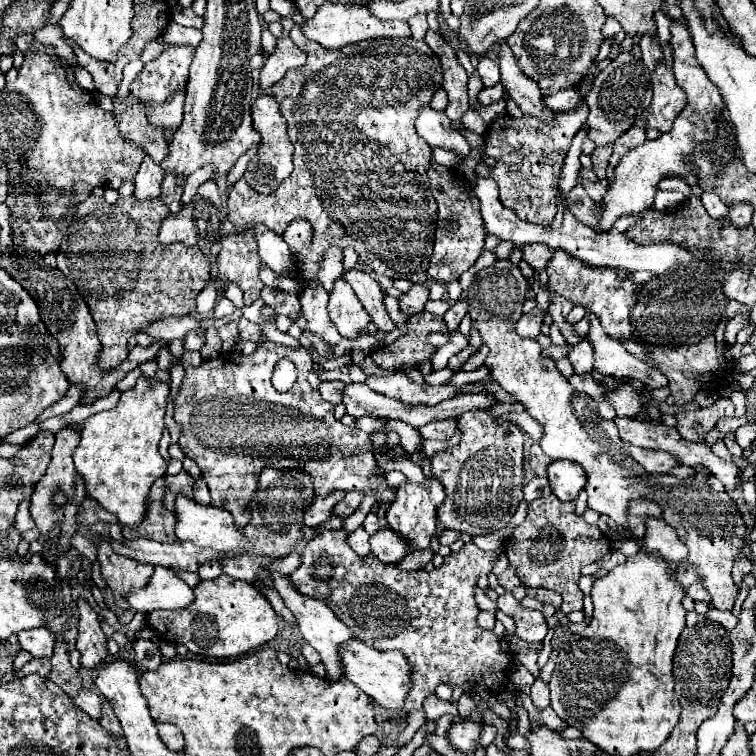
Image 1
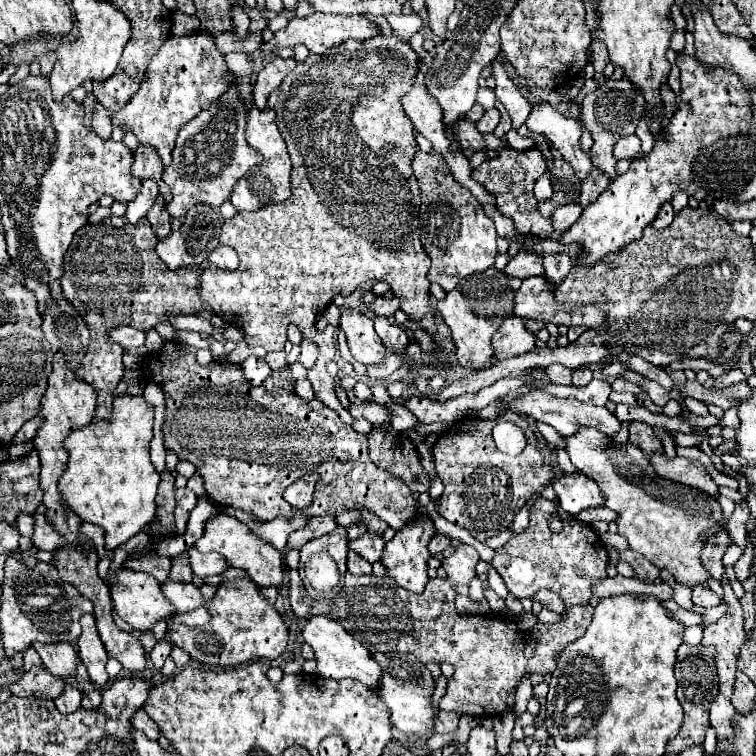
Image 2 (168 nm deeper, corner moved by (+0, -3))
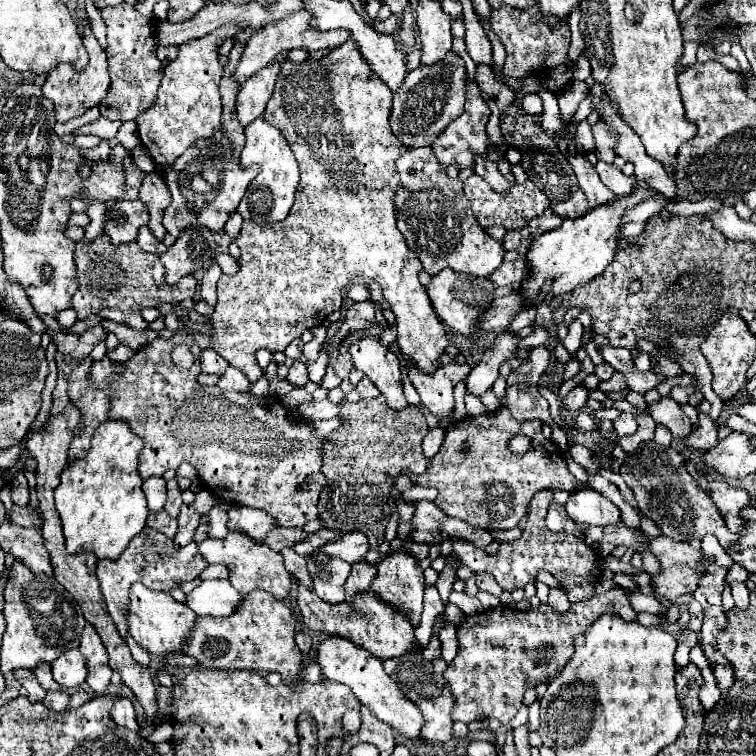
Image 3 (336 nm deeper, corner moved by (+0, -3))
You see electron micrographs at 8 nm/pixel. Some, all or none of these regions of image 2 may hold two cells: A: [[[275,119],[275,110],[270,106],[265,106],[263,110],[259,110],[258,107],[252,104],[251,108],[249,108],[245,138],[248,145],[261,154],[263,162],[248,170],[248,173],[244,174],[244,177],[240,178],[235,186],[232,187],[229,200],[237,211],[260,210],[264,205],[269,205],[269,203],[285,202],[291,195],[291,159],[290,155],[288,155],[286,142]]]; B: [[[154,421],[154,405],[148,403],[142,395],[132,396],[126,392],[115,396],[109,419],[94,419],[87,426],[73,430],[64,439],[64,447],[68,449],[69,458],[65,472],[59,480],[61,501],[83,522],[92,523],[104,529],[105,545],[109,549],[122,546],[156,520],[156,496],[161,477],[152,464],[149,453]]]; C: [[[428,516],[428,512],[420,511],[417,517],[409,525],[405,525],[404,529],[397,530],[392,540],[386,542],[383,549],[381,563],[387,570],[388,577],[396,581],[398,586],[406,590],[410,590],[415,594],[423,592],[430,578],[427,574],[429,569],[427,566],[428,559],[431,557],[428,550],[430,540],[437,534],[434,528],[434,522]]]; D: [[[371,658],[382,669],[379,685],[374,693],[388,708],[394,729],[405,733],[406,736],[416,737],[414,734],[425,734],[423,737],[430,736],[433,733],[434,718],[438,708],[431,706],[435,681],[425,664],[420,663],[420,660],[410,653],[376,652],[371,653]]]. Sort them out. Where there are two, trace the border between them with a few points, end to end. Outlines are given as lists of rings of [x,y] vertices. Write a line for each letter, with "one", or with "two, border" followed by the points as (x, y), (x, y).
A: one
B: one
C: one
D: one

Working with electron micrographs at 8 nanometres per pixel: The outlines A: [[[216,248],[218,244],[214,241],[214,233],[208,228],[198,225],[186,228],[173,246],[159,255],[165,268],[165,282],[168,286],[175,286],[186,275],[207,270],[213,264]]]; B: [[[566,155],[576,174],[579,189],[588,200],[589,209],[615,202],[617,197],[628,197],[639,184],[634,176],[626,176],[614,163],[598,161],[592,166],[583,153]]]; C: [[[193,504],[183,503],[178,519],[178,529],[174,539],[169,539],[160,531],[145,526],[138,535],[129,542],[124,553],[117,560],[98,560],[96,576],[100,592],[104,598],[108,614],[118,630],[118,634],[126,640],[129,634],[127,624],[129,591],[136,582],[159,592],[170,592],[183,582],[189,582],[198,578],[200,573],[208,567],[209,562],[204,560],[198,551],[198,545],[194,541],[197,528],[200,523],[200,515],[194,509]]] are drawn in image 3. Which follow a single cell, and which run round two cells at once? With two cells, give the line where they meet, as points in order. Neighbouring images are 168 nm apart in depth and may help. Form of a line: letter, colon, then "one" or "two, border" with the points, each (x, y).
A: one
B: two, border (595, 166), (594, 169), (599, 178), (617, 196)
C: two, border (173, 539), (172, 543), (177, 549), (193, 541)

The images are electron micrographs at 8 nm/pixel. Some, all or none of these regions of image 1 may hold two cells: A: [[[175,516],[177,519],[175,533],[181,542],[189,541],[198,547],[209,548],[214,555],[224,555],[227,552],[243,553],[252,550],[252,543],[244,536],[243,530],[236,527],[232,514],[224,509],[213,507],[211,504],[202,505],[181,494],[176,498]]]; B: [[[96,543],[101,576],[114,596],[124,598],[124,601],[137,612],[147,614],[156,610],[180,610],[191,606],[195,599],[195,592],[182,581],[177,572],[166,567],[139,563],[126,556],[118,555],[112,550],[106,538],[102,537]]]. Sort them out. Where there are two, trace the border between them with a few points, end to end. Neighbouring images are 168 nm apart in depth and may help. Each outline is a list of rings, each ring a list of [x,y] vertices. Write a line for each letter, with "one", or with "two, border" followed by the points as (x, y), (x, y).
A: one
B: two, border (154, 566), (153, 573), (147, 584), (133, 590), (124, 598)

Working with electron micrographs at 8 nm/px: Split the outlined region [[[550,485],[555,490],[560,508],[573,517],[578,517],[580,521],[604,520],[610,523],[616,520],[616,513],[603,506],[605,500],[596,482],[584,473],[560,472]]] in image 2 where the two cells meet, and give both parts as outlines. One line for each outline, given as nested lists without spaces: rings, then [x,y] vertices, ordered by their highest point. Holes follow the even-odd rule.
[[[579,471],[560,472],[550,483],[564,512],[577,517],[581,510],[604,505],[604,497],[596,482]]]
[[[596,506],[581,510],[577,517],[580,521],[594,522],[604,520],[605,522],[610,523],[616,520],[617,515],[609,508],[605,508],[604,506]]]

